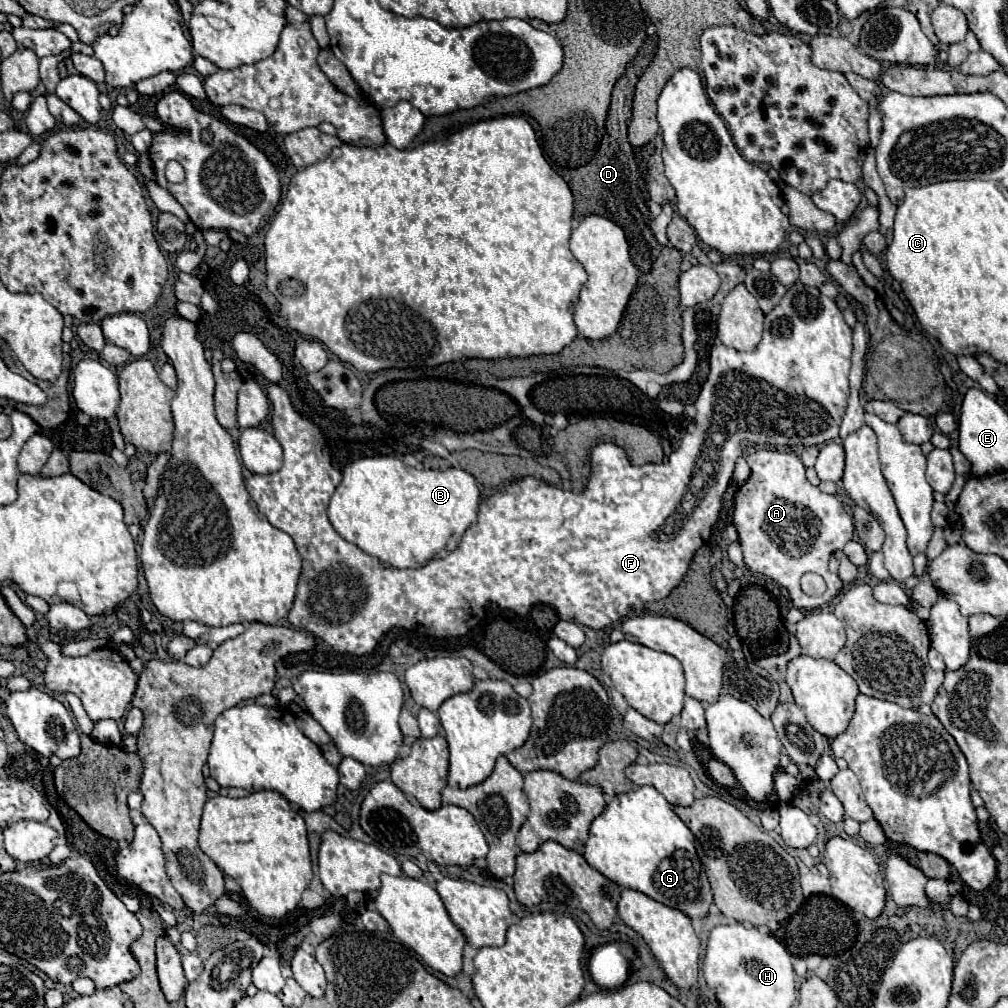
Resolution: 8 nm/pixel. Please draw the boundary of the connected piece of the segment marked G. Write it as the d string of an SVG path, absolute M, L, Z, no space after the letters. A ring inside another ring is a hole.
M643 785L631 793L613 797L613 801L607 803L605 811L593 819L583 857L593 869L603 873L607 879L615 881L617 885L641 891L641 893L649 895L651 899L655 899L663 905L675 907L675 909L687 913L691 919L695 919L695 917L703 917L707 913L709 905L713 903L713 895L711 895L709 881L701 867L693 841L695 841L693 833L675 815L673 805L667 803L667 799L655 787Z

